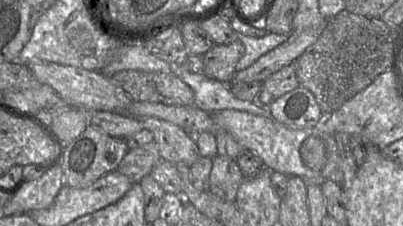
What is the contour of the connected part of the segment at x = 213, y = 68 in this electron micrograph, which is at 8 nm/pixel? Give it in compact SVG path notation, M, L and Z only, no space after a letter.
M239 39L227 45L214 45L203 55L202 73L210 79L230 83L236 72L236 64L244 52L245 47Z

